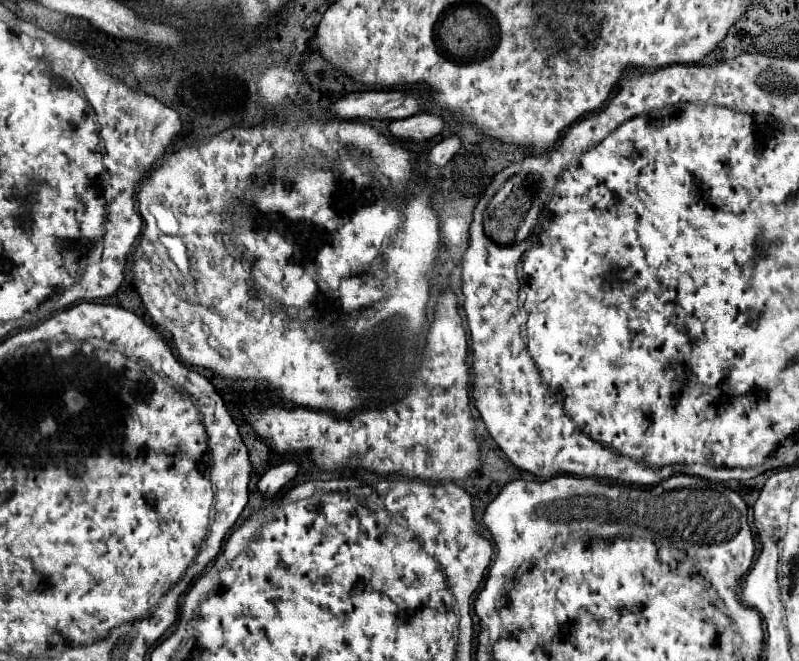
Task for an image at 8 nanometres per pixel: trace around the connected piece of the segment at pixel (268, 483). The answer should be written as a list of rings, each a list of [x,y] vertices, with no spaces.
[[[281,463],[277,467],[271,467],[257,483],[257,491],[263,497],[273,497],[277,495],[285,483],[289,483],[297,473],[297,463]]]

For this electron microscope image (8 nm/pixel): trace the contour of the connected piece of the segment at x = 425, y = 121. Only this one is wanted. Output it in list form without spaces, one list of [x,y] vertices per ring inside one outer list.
[[[421,113],[421,115],[413,115],[407,119],[397,119],[389,123],[389,131],[395,139],[403,139],[403,141],[425,141],[431,139],[433,135],[441,133],[445,127],[443,119],[439,115],[429,115],[429,113]]]

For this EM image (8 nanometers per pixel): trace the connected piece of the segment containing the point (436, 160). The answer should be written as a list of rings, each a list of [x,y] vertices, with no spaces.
[[[455,135],[445,137],[441,143],[431,147],[431,151],[427,153],[427,163],[433,167],[443,167],[459,151],[459,147],[461,147],[459,137],[455,137]]]

